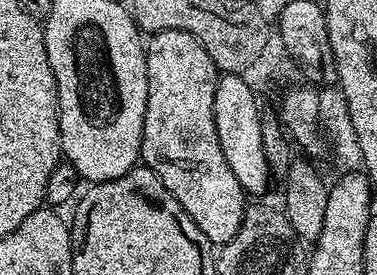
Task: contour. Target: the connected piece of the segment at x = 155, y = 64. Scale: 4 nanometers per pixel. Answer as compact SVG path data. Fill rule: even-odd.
M170 29L157 31L146 43L146 73L148 96L142 129L140 159L166 185L166 189L186 209L186 213L202 229L213 245L223 245L236 236L244 220L246 192L238 185L226 157L222 157L222 145L218 145L218 129L214 125L214 93L218 72L210 53L190 33Z

